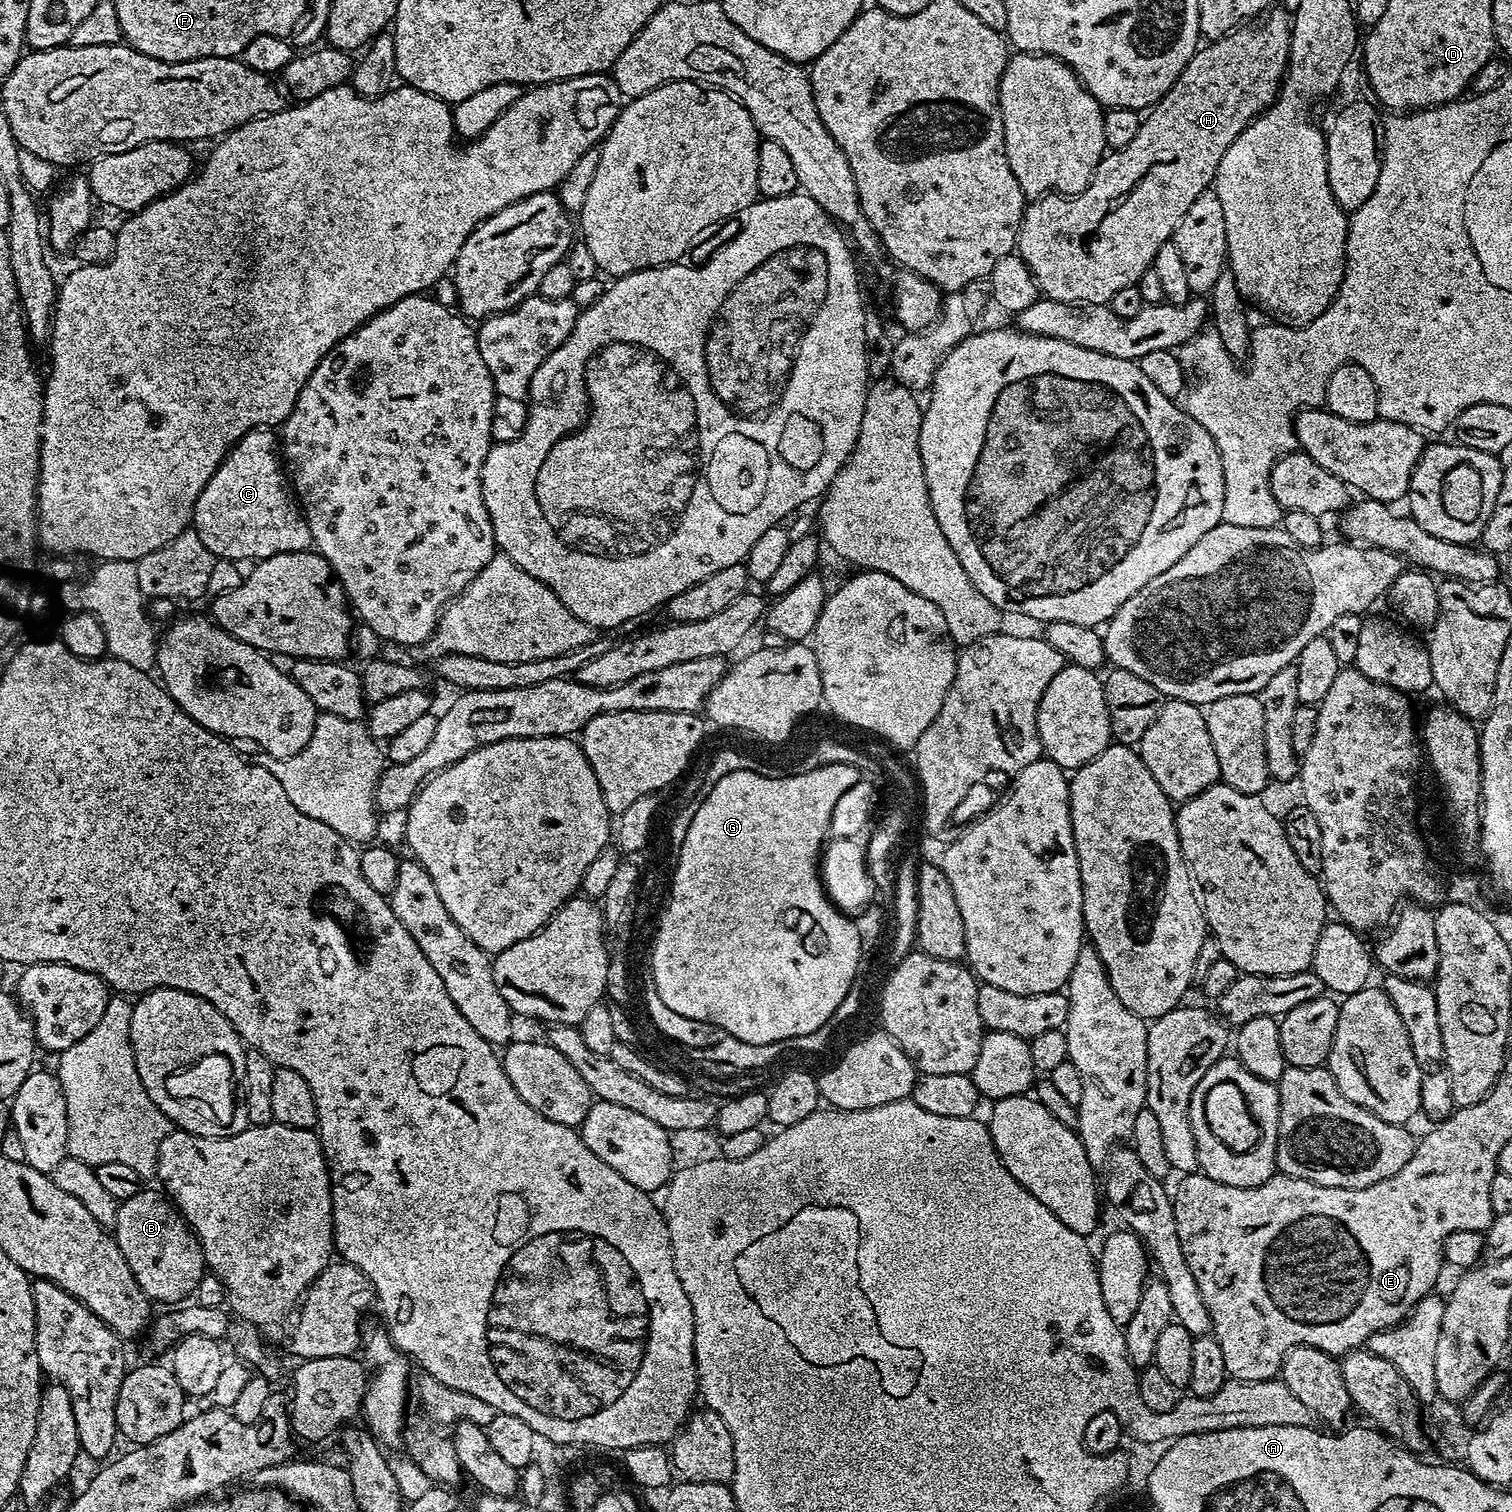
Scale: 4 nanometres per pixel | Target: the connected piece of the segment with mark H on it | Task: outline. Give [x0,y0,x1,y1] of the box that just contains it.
[1015,6,1292,304]

